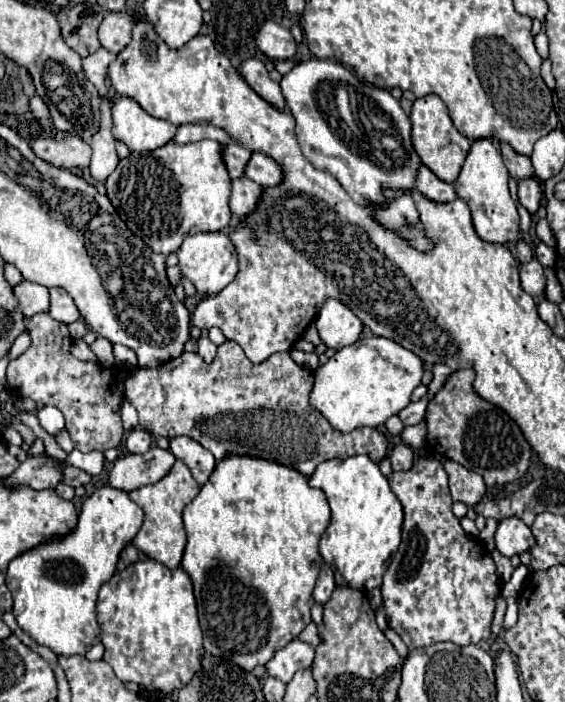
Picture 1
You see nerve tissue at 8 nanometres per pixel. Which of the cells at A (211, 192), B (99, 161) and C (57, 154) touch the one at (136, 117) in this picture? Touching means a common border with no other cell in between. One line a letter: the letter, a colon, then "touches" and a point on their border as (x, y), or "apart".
A: touches (153, 149)
B: touches (112, 124)
C: apart

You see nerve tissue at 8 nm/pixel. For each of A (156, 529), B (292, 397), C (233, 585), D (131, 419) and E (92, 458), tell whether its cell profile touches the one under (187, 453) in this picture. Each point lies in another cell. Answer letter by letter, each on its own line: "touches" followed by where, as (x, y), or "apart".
A: touches (190, 471)
B: touches (197, 442)
C: touches (210, 474)
D: apart
E: apart

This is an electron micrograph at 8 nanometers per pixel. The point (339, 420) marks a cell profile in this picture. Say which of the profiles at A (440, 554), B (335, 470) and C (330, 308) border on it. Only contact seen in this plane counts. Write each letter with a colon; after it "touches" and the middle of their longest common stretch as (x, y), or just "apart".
A: apart
B: apart
C: touches (348, 344)

